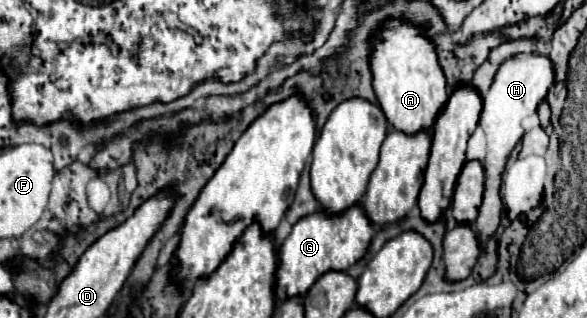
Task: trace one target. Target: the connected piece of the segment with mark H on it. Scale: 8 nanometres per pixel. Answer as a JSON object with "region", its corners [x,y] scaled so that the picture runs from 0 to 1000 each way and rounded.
{"region":[[[917,167],[879,173],[876,186],[865,186],[852,211],[835,286],[825,299],[825,343],[818,362],[818,399],[825,406],[828,437],[831,437],[831,481],[825,500],[828,601],[825,601],[818,676],[804,708],[807,733],[818,758],[818,783],[825,783],[828,758],[845,733],[848,701],[852,701],[855,638],[852,638],[848,588],[852,588],[852,550],[855,550],[859,513],[862,513],[869,475],[876,469],[876,456],[882,450],[882,437],[893,425],[893,399],[889,399],[893,374],[913,355],[920,318],[930,311],[930,292],[934,292],[940,261],[944,261],[944,223],[940,223],[940,198],[934,179],[923,179]]]}

